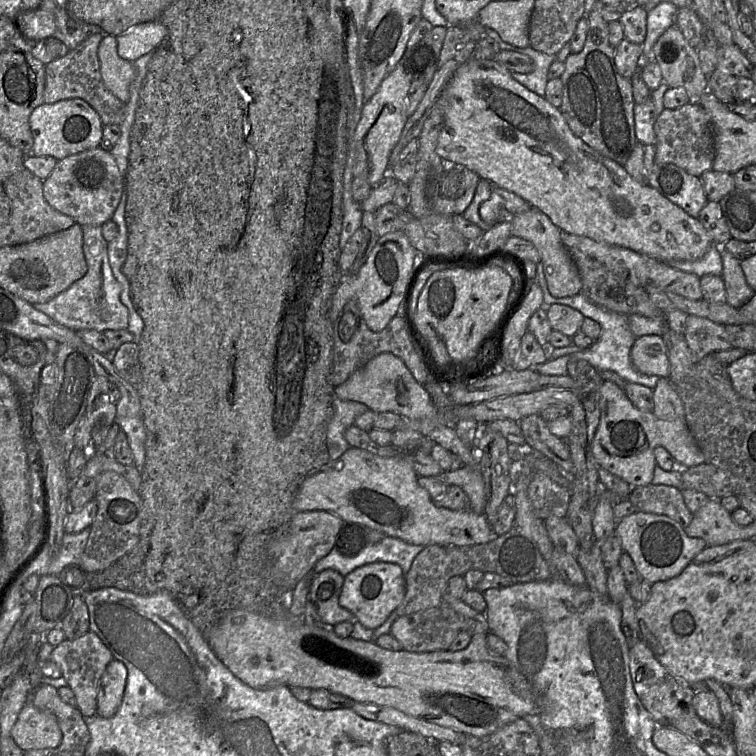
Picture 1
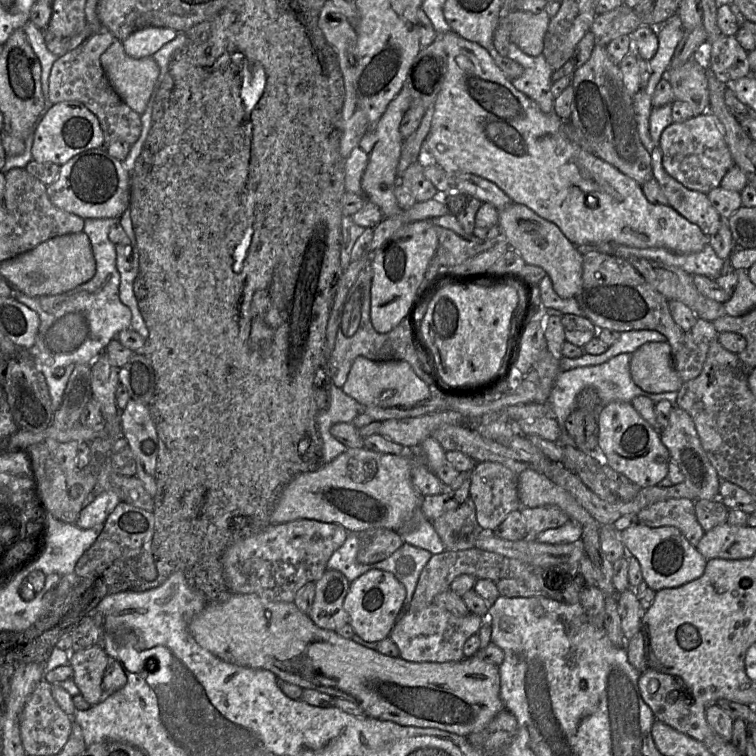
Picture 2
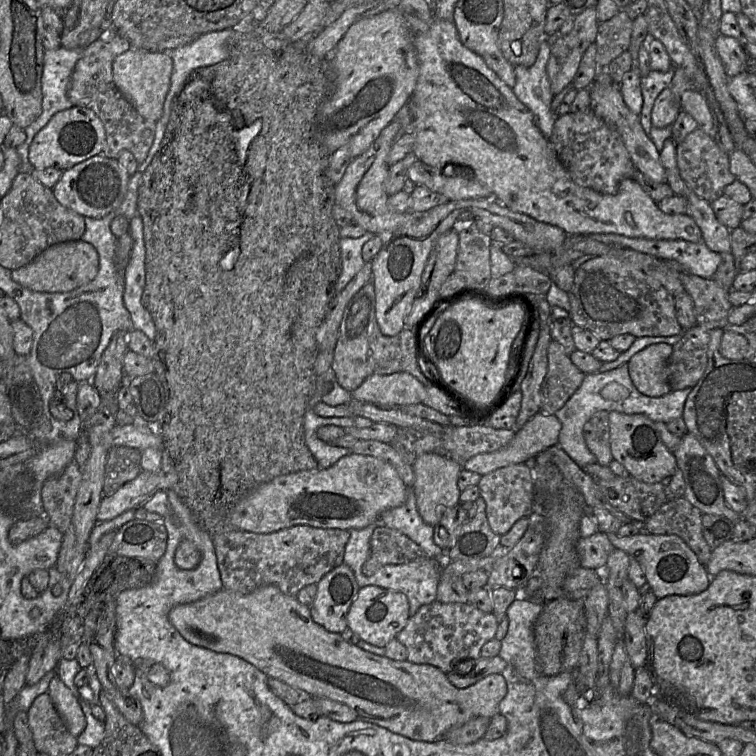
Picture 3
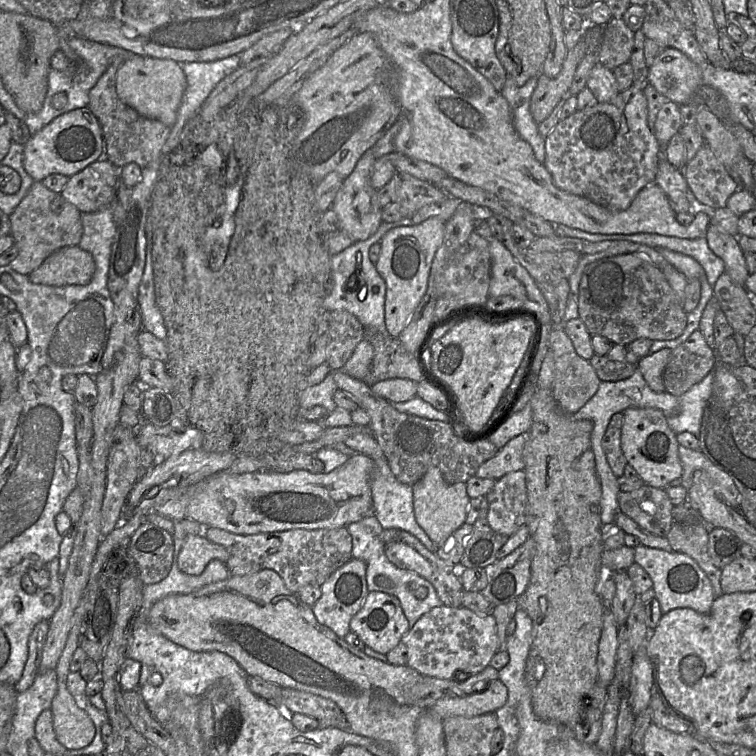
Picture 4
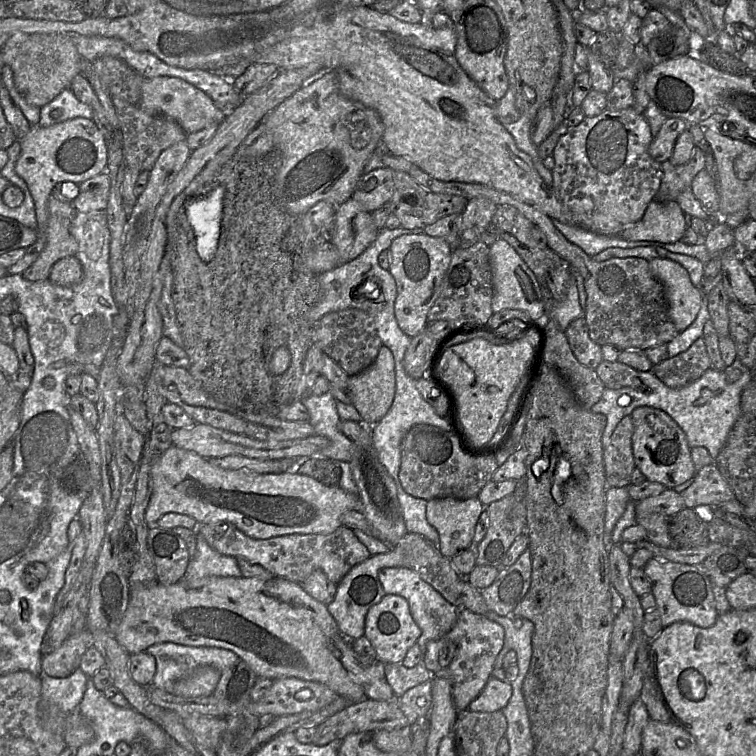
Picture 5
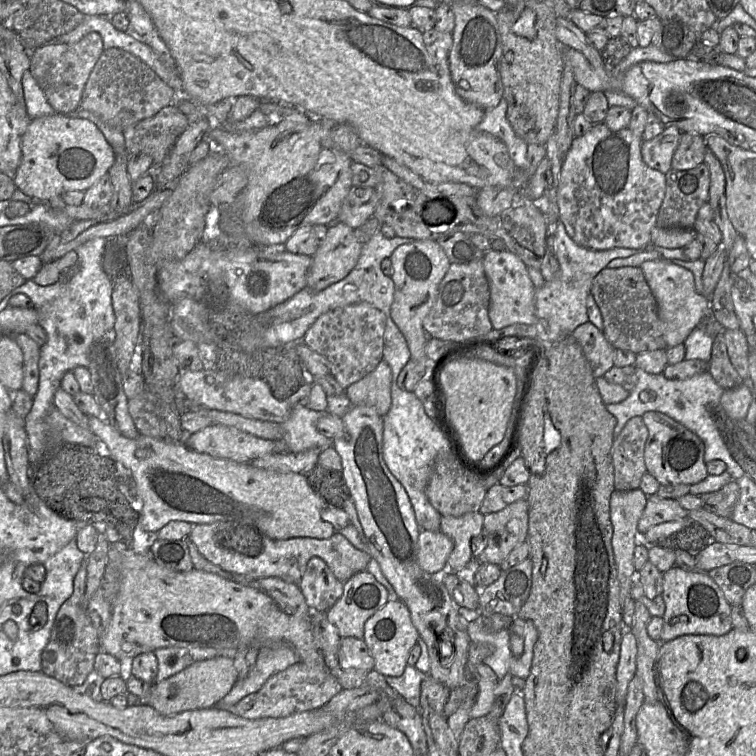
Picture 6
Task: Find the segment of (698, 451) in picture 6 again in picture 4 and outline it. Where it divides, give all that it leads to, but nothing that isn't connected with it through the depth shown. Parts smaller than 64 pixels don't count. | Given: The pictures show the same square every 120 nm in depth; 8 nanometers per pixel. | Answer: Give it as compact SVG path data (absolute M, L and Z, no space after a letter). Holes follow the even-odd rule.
M628 408L622 414L621 449L628 465L637 472L645 484L655 488L667 488L671 481L680 478L683 473L676 434L658 409Z

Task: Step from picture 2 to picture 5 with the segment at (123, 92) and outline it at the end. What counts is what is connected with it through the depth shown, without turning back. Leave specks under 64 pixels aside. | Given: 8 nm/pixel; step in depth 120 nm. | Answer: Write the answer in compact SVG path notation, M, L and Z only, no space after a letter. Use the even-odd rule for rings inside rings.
M169 76L146 78L138 106L146 112L161 114L174 120L186 134L197 132L211 125L218 126L227 114L197 87L180 78Z

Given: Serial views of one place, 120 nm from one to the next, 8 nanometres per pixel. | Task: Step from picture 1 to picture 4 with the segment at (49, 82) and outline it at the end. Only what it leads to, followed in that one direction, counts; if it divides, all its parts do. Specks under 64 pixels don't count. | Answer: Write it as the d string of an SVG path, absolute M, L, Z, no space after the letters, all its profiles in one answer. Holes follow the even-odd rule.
M111 63L89 91L87 108L95 115L101 126L104 139L104 157L121 168L128 163L135 163L141 169L154 159L161 159L162 148L167 141L171 127L160 121L138 114L122 102L116 91L116 73L120 63Z

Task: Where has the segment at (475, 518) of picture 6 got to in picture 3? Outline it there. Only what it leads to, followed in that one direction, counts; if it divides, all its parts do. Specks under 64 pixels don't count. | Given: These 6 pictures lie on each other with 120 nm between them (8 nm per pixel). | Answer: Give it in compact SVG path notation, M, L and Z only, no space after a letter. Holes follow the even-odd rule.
M434 453L422 454L415 460L413 464L415 481L412 489L418 512L429 526L436 527L443 515L459 504L461 492L458 488L458 476L462 469L457 462Z

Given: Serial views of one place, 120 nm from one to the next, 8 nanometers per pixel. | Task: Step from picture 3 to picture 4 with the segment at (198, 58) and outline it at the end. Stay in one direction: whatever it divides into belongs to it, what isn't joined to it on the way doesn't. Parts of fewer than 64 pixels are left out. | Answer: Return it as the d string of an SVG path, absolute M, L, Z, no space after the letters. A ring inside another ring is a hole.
M240 55L212 62L182 62L187 86L177 111L176 121L186 122L200 111L213 89L241 65Z

